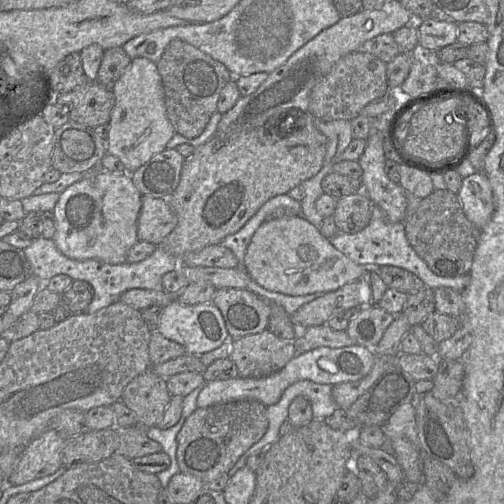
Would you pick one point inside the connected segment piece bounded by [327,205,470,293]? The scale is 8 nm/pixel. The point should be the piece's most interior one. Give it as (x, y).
(382, 242)

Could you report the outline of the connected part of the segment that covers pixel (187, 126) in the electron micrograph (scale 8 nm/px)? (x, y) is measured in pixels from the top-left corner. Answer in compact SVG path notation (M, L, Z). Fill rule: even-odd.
M173 39L167 45L156 66L163 82L167 117L175 132L190 139L198 137L211 115L217 111L217 101L221 90L234 76L224 64L180 39Z

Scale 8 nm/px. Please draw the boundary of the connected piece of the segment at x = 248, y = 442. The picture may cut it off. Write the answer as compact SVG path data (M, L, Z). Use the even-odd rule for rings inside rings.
M237 399L197 407L177 435L179 470L209 483L228 473L239 458L265 435L268 428L267 406L257 400Z

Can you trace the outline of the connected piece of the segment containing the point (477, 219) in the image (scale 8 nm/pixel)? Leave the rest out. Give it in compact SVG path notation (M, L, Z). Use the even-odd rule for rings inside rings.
M476 171L463 178L457 193L468 220L481 230L494 212L493 193L489 179L484 172Z

